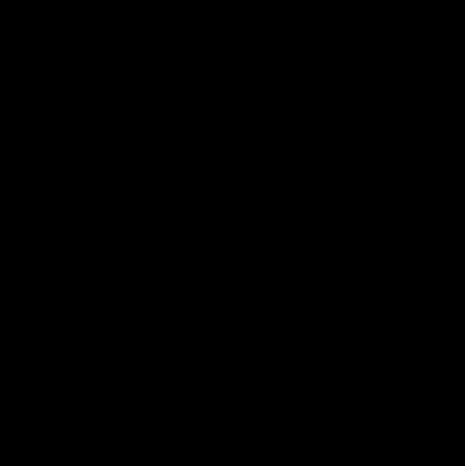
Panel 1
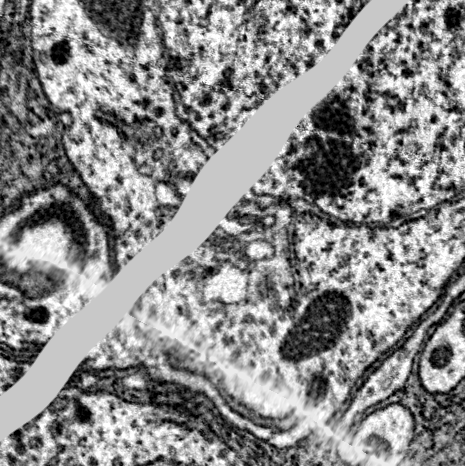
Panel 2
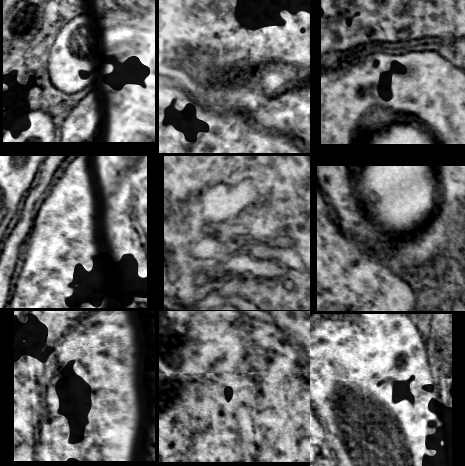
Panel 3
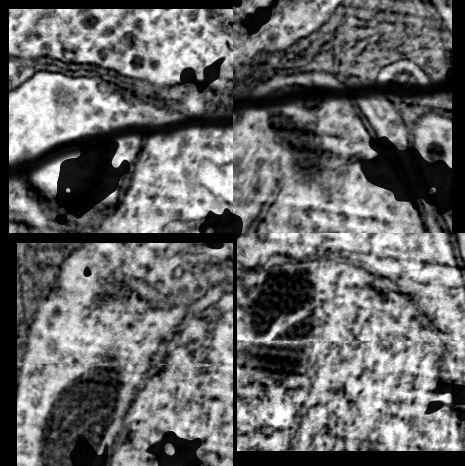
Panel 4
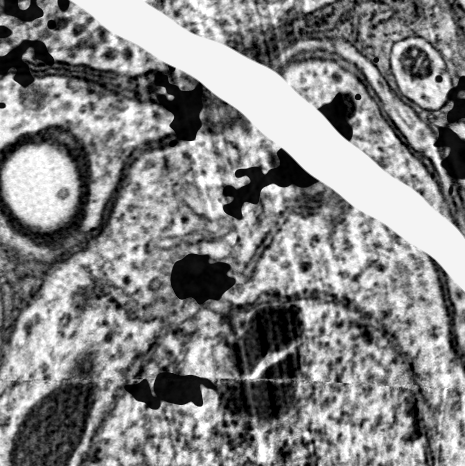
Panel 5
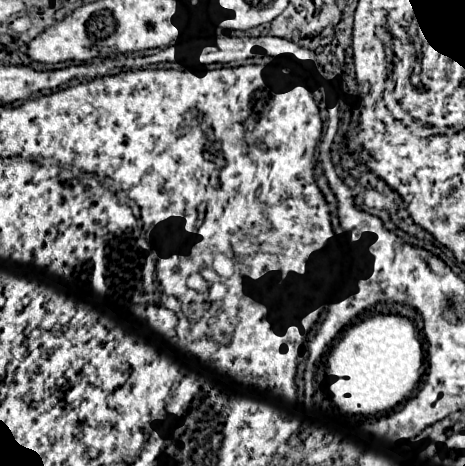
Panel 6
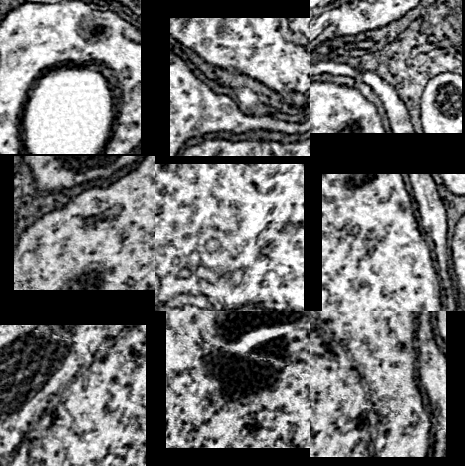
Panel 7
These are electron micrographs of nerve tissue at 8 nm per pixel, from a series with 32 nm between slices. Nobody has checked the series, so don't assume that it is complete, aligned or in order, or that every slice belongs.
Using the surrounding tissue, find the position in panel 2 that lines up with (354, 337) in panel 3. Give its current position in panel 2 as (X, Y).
(106, 96)

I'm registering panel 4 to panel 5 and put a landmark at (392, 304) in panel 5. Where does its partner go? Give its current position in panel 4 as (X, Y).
(405, 266)

